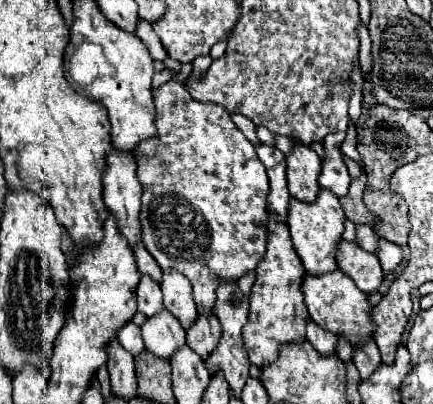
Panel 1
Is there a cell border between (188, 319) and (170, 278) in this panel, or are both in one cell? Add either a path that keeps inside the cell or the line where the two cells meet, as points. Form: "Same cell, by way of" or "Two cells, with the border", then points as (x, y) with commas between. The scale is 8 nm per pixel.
Same cell, by way of (183, 297)

